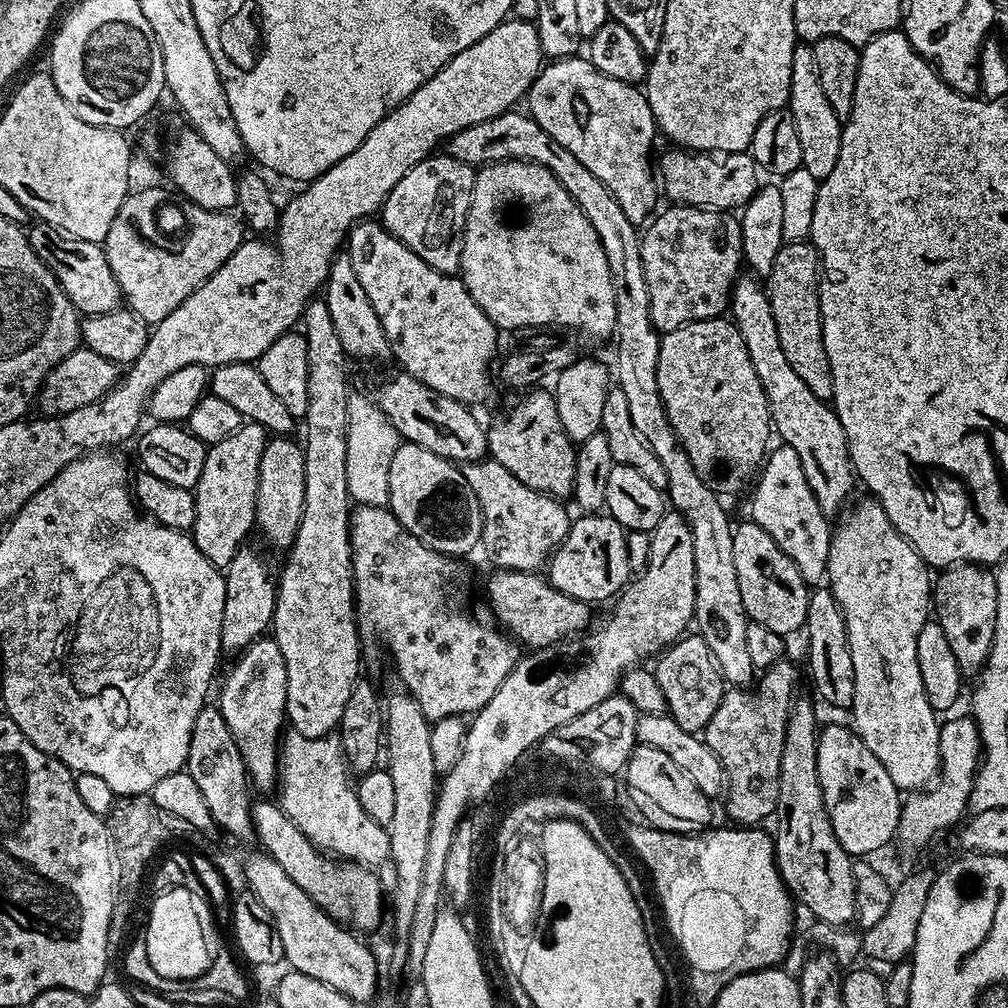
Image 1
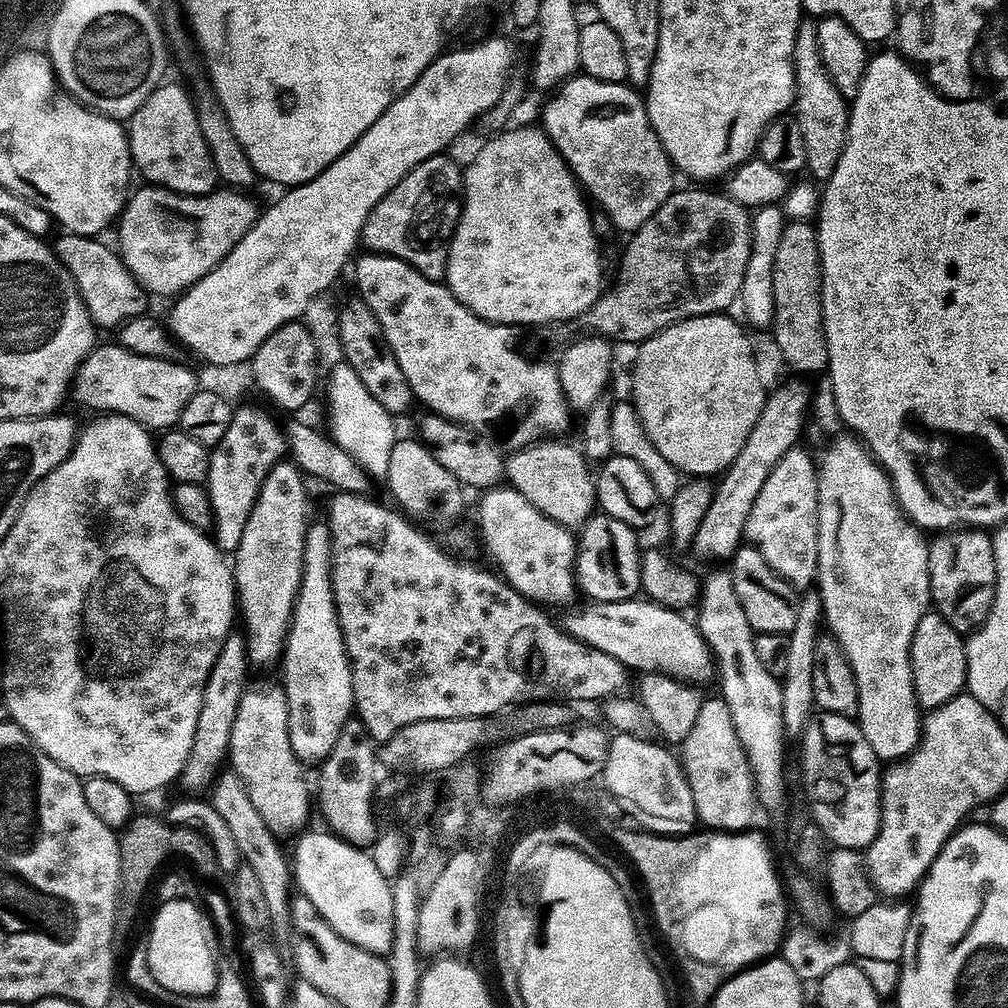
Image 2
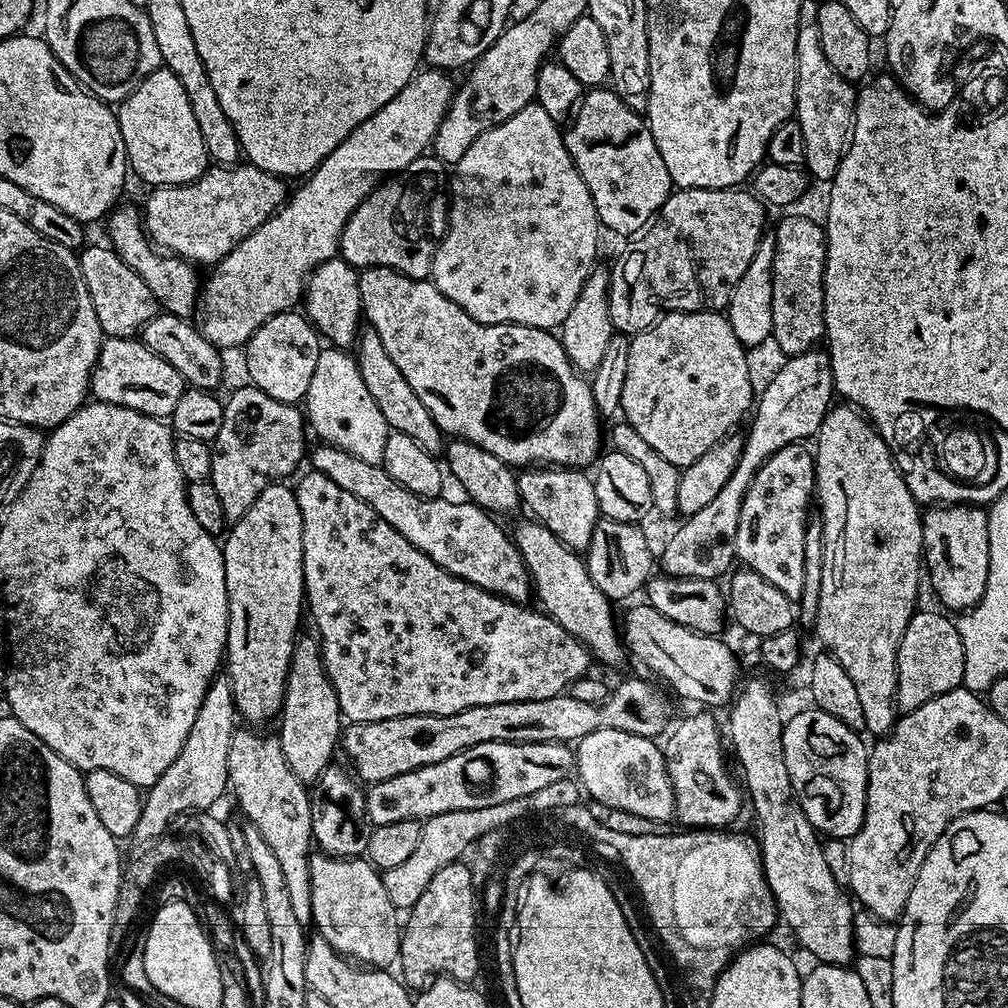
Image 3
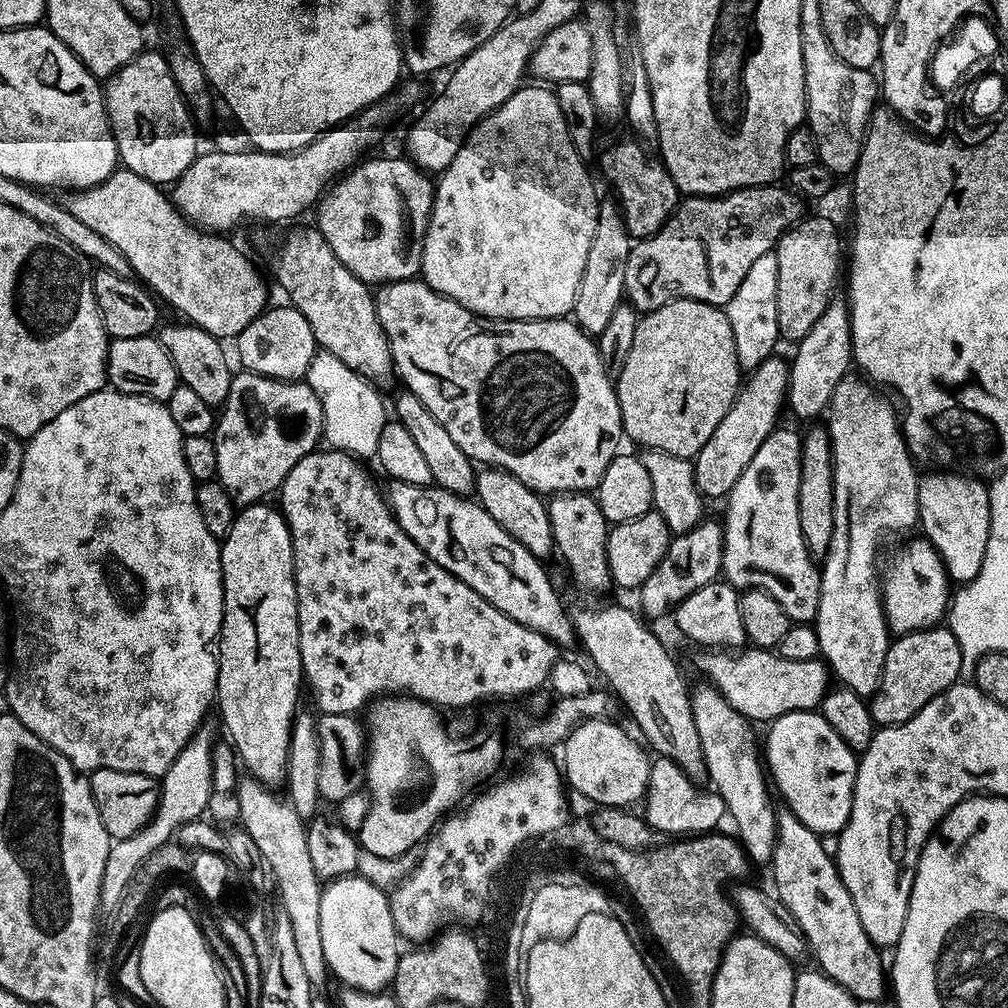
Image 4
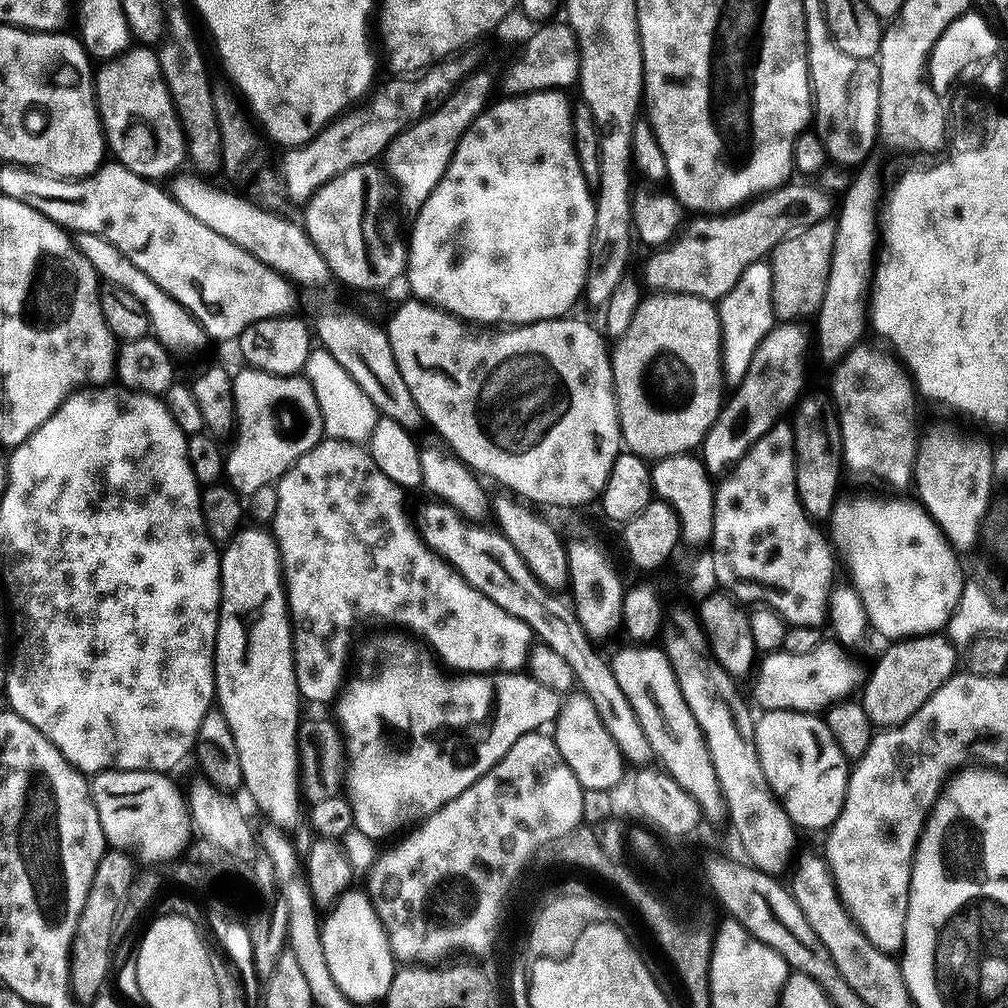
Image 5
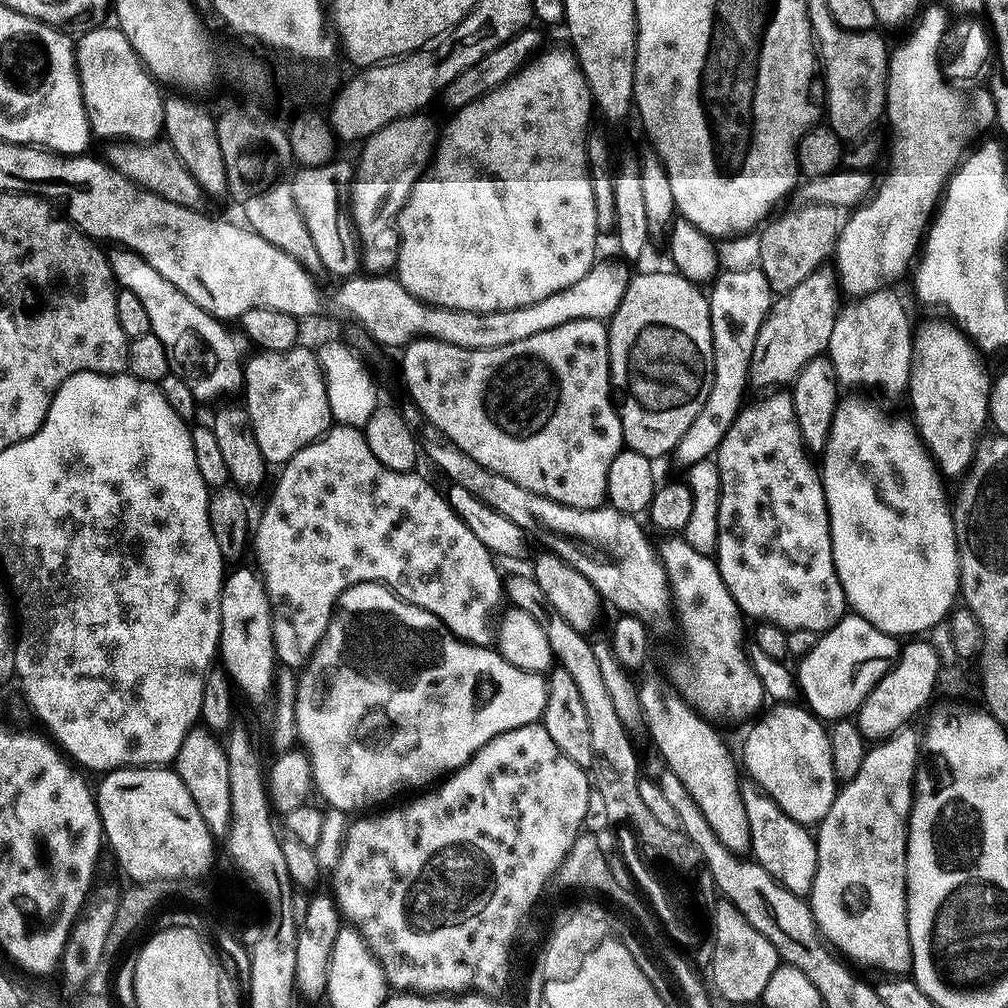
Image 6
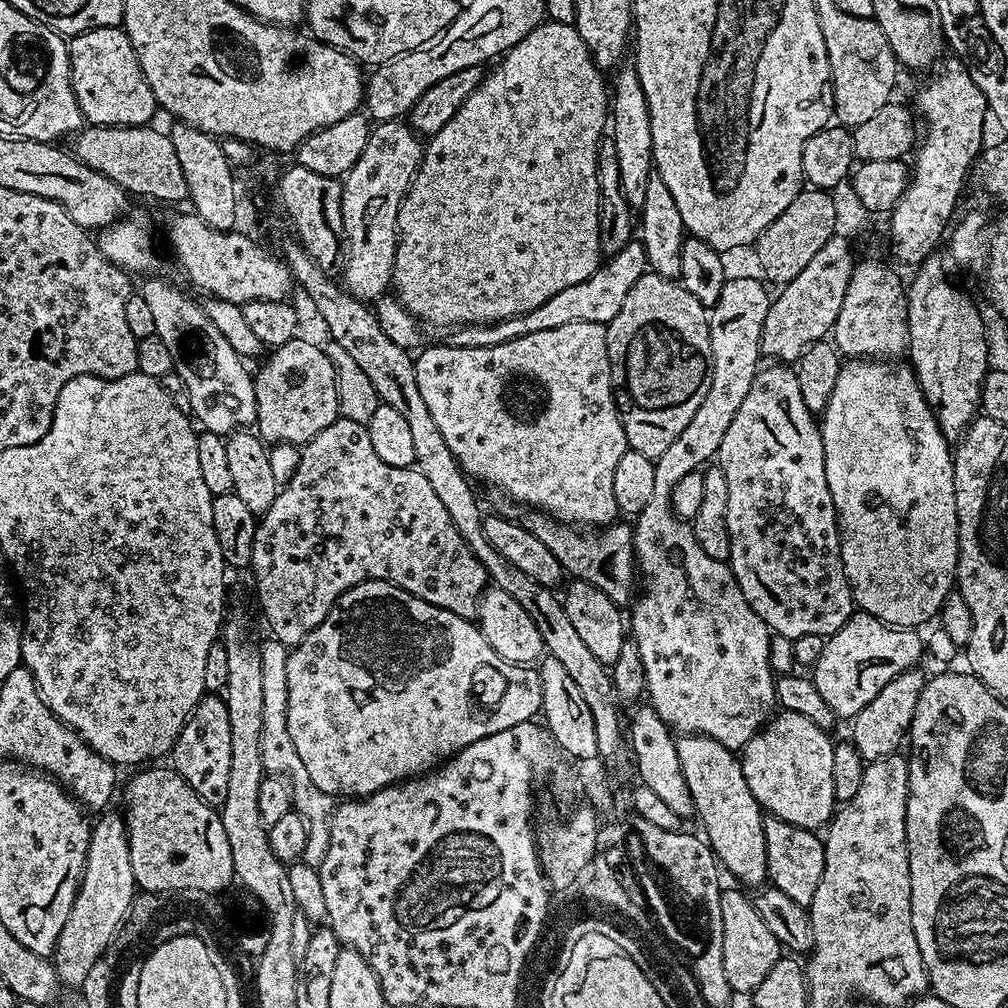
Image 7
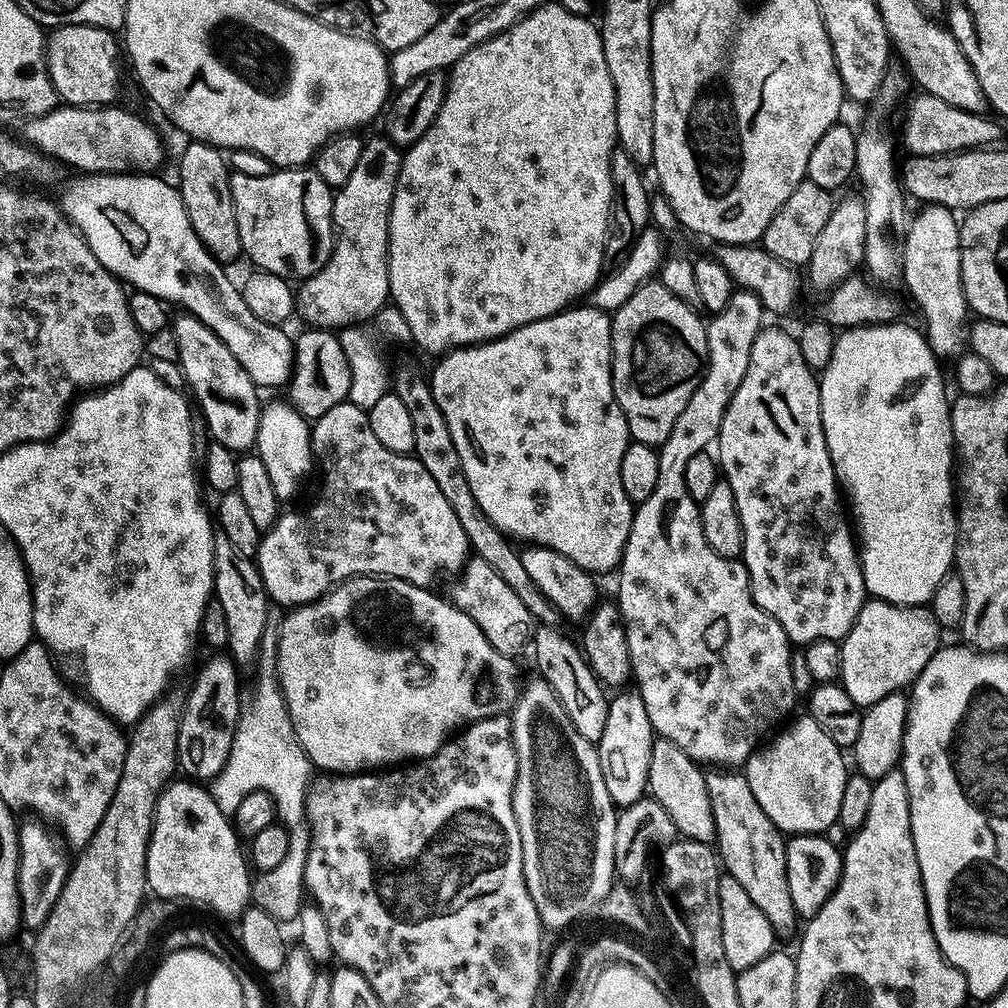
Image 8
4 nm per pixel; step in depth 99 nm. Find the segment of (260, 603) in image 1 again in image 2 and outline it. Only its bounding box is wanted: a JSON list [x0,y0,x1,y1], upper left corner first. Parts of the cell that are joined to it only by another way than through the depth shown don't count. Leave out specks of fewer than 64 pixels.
[178,630,250,790]

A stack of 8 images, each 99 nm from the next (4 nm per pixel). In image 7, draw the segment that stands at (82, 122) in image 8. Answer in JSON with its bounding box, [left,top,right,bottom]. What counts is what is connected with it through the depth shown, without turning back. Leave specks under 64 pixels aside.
[70,124,187,204]

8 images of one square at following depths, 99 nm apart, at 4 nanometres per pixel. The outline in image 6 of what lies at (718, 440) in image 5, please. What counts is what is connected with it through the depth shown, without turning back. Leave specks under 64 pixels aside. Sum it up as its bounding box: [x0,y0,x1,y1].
[748,266,838,389]

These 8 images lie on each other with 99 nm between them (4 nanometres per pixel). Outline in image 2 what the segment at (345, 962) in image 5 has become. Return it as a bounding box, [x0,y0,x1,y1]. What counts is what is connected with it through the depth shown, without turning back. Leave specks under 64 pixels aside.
[290,830,394,956]

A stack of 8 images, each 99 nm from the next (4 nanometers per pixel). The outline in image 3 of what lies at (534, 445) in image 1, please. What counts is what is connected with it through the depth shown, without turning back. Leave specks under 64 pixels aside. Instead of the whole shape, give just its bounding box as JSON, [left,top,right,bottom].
[516,466,602,553]

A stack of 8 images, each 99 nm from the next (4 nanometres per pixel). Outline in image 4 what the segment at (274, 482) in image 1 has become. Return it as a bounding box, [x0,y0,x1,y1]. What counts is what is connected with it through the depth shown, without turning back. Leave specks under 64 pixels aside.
[216,502,304,788]

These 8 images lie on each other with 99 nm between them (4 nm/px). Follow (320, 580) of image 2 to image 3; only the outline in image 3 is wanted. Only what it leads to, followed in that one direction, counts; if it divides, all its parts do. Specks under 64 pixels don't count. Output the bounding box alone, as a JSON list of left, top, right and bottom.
[278,635,342,786]

